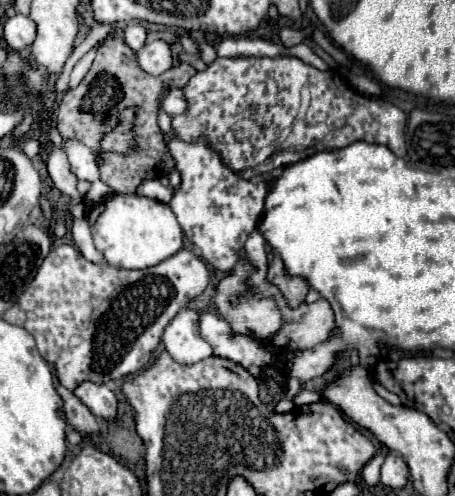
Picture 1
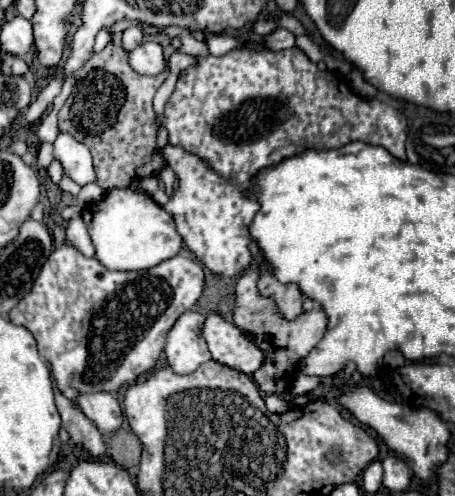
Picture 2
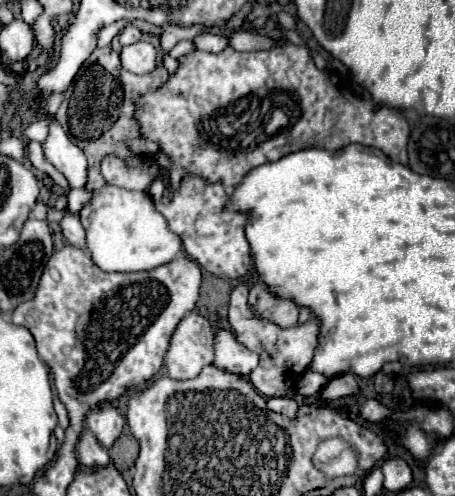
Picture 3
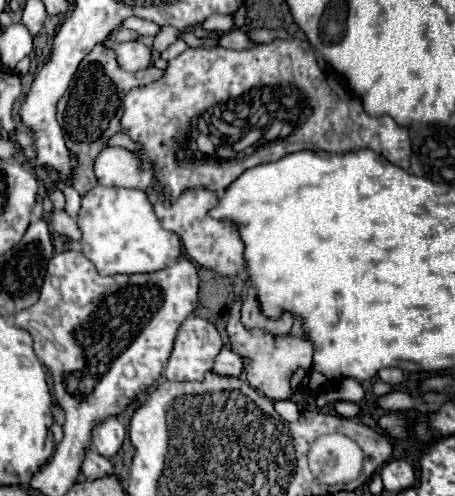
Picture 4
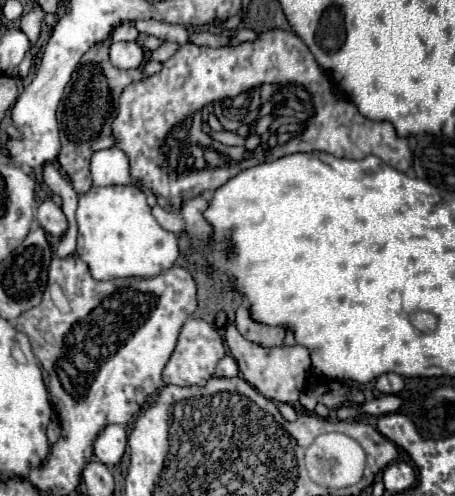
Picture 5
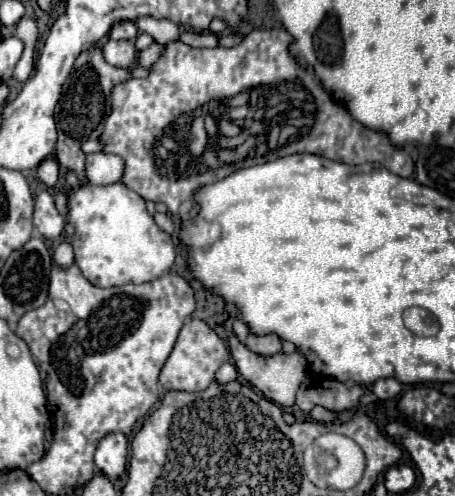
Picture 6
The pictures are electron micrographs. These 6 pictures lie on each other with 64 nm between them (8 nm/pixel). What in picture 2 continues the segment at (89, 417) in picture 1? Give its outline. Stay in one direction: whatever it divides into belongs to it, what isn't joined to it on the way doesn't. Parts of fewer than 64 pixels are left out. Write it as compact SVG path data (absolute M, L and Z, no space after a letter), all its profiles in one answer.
M56 388L56 406L60 408L62 428L70 432L74 444L80 446L88 456L104 456L106 446L100 430L86 418L80 406L74 400L66 398L58 388Z

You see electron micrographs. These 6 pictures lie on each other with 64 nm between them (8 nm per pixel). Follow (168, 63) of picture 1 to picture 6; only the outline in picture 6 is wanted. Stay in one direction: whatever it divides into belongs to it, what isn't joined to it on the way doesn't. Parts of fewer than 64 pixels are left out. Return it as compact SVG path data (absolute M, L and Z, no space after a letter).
M108 40L102 50L104 50L104 58L108 60L108 64L118 66L118 68L130 68L138 60L138 50L134 42L128 42L128 40L120 40L120 42Z

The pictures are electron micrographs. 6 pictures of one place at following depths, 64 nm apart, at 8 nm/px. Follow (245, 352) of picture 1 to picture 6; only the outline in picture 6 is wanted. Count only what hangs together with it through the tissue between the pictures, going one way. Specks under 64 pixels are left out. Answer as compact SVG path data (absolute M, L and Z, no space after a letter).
M226 362L218 368L216 372L216 380L218 382L230 382L230 380L236 380L238 378L238 372L236 372L236 366L232 362Z

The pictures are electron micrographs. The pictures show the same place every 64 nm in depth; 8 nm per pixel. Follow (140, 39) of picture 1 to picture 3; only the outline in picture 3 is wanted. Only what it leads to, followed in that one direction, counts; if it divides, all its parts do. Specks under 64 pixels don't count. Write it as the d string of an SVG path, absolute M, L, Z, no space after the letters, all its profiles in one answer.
M128 26L128 28L124 28L124 30L120 32L120 44L122 44L122 46L136 44L140 38L142 38L142 32L140 32L138 28L132 28L132 26Z

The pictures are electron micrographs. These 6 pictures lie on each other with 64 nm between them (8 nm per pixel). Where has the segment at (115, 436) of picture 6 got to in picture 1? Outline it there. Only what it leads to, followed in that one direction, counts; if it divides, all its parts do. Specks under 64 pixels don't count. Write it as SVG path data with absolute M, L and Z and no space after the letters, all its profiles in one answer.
M80 382L74 394L80 396L80 400L84 400L84 404L88 404L88 408L92 408L92 412L96 412L98 418L104 418L104 420L116 418L118 402L116 402L114 392L106 384Z

